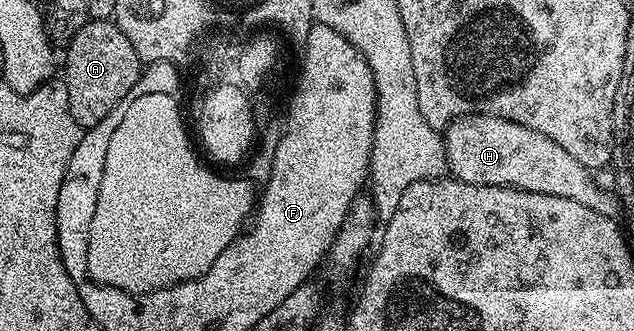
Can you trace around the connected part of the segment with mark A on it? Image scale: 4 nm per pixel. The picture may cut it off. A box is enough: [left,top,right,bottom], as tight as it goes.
[63,20,141,130]

